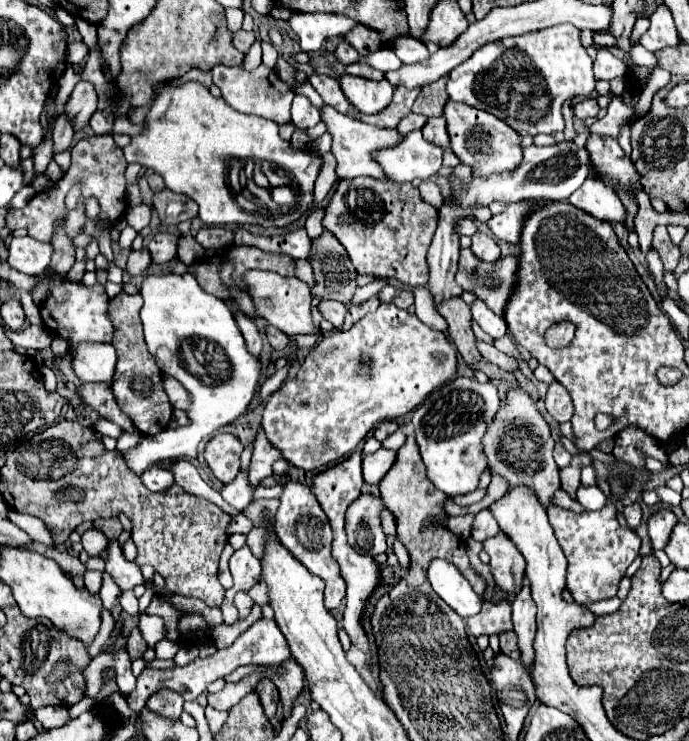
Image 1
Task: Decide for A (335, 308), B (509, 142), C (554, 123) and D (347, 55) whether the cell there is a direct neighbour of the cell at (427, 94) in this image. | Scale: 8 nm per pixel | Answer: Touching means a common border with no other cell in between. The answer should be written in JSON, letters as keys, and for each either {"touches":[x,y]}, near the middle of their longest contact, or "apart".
{"A":"apart","B":{"touches":[444,106]},"C":{"touches":[446,88]},"D":"apart"}

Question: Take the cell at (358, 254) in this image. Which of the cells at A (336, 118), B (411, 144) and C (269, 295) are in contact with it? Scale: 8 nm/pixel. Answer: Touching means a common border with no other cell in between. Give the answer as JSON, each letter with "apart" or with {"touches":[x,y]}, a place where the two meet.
{"A":{"touches":[364,175]},"B":{"touches":[397,182]},"C":"apart"}

